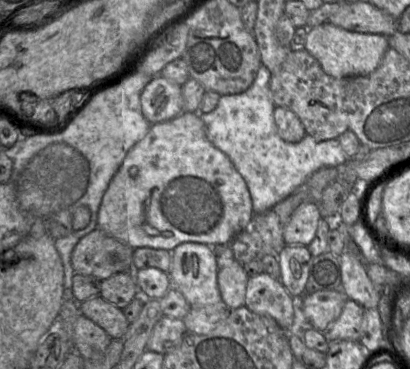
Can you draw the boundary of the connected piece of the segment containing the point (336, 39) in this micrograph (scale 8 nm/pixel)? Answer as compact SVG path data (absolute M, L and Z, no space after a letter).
M330 22L308 29L304 49L317 59L326 74L335 78L369 75L378 68L390 47L388 37L382 34L352 32Z

